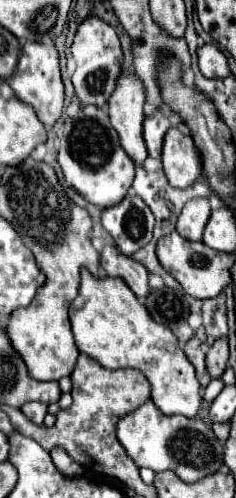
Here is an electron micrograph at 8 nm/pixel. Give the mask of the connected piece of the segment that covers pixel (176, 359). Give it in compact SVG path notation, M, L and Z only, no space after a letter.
M82 269L80 277L80 293L70 305L72 333L80 353L90 355L106 369L140 369L152 385L152 403L162 415L184 415L196 419L202 407L200 383L172 331L154 323L146 307L134 299L134 293L126 283L122 283L122 279L94 277L86 269Z

